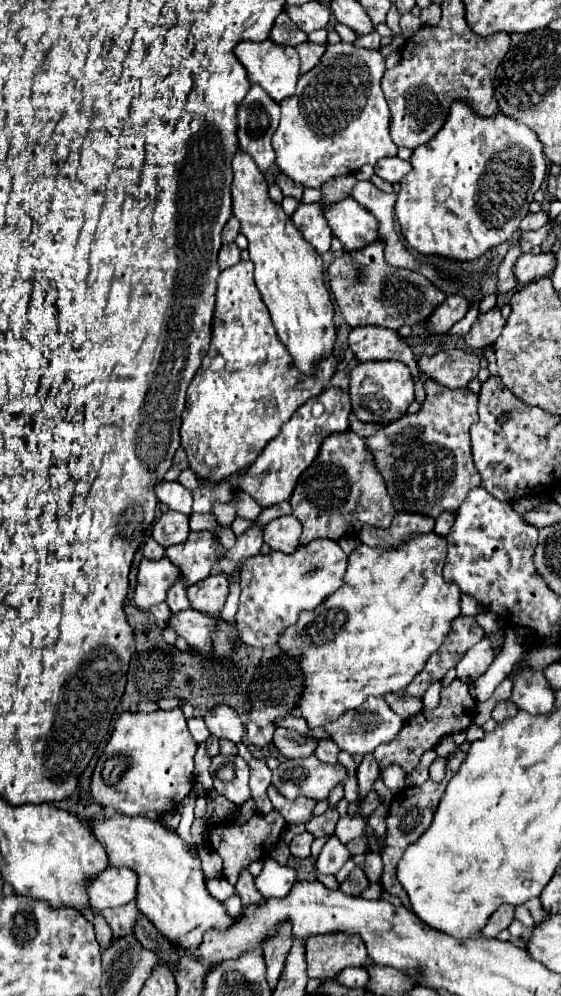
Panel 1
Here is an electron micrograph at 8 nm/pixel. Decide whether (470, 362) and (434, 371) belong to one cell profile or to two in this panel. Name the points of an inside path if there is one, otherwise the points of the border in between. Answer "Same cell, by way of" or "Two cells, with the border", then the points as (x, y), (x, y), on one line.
Same cell, by way of (453, 371)

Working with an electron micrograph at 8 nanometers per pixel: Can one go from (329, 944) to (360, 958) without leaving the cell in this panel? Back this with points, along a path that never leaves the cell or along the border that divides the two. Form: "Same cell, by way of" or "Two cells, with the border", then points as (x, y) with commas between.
Same cell, by way of (343, 959)

